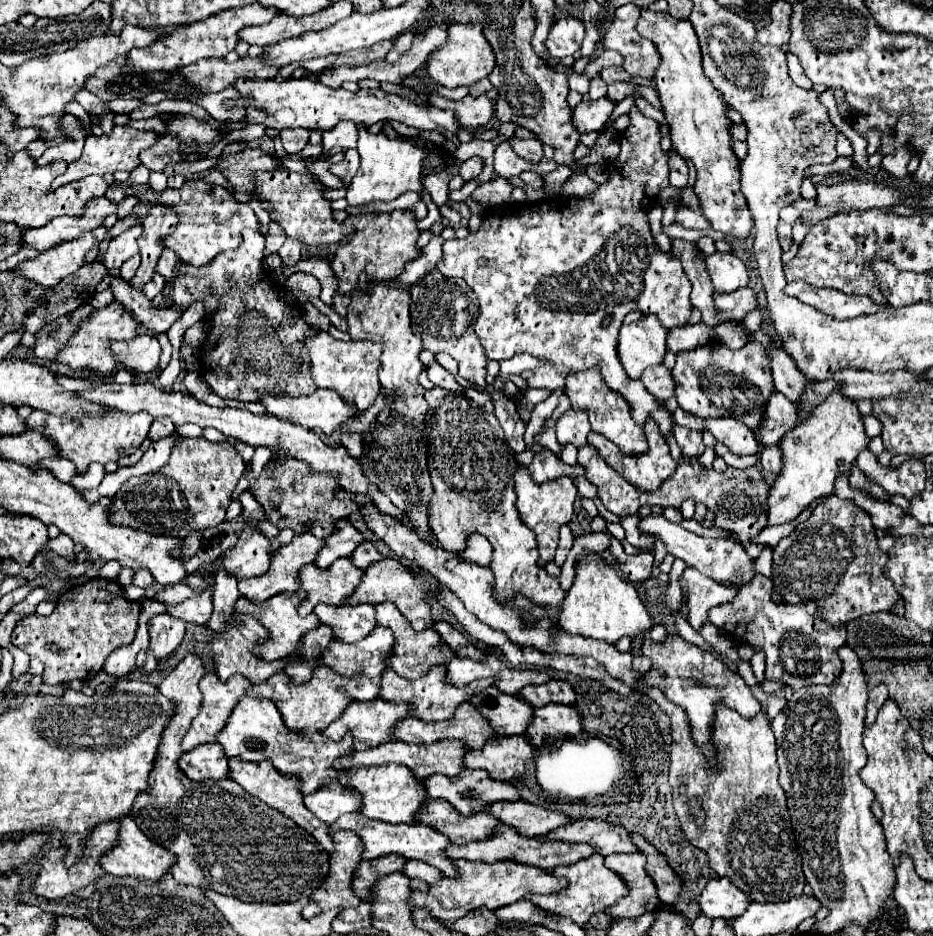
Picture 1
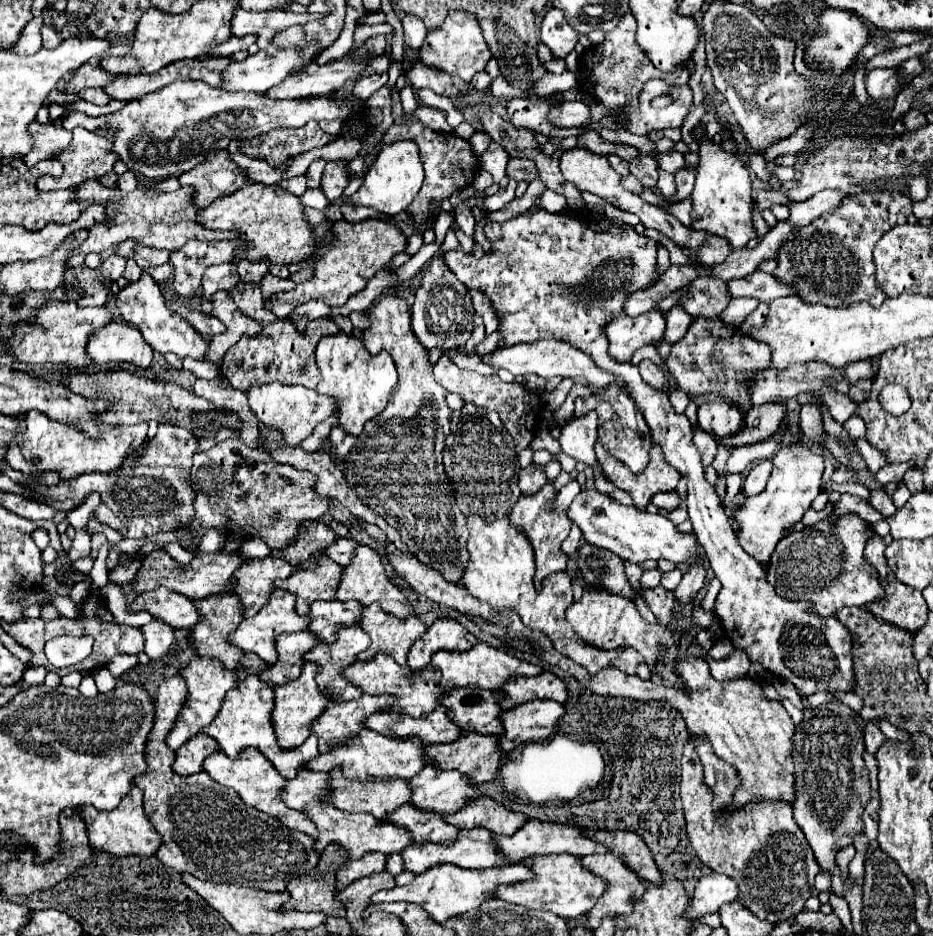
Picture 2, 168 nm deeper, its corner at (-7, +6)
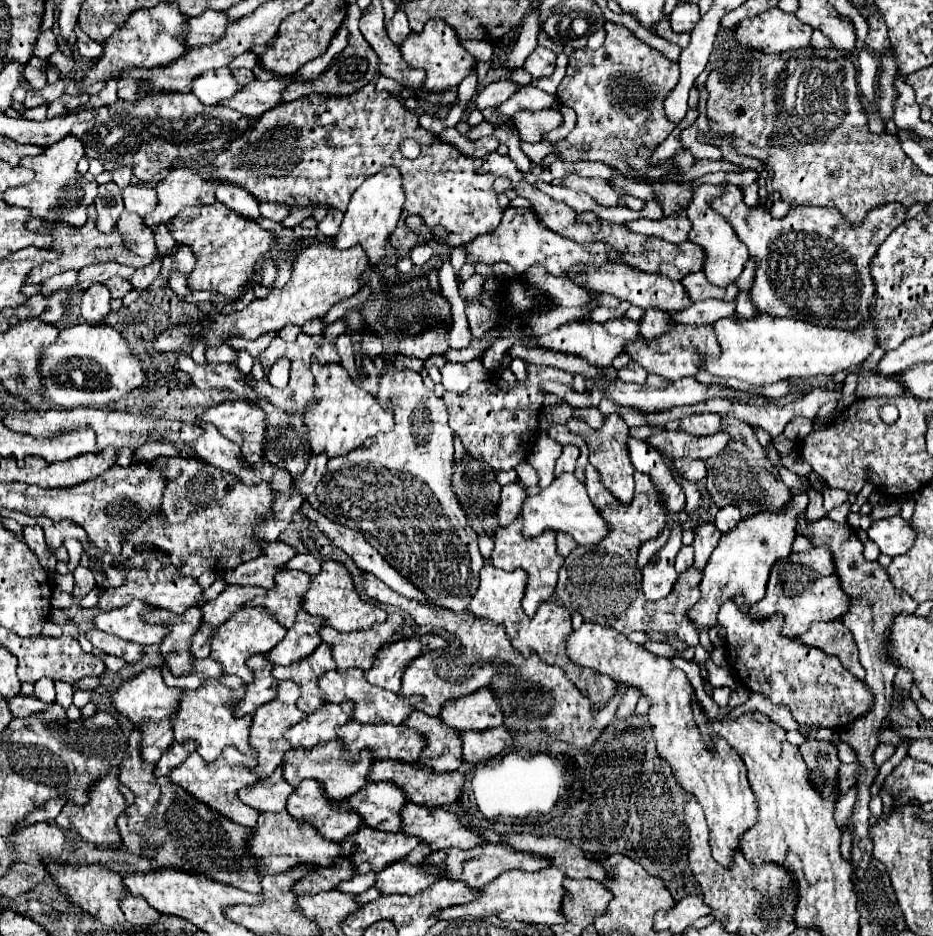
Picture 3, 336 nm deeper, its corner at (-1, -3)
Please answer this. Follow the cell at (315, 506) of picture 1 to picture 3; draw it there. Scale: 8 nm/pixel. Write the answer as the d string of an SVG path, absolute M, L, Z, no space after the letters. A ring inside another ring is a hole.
M159 457L157 463L163 465L167 477L167 493L163 495L163 517L147 521L147 525L143 525L143 529L139 529L135 537L127 537L127 545L123 545L123 553L119 557L111 557L109 553L95 549L95 545L89 547L89 561L91 561L89 569L95 573L95 581L101 589L121 587L131 569L143 569L153 559L157 559L161 565L175 565L183 575L199 577L205 571L221 571L221 567L233 569L243 561L257 559L263 553L259 539L255 537L255 527L263 525L275 515L273 513L275 491L271 483L245 485L233 473L227 473L201 459Z

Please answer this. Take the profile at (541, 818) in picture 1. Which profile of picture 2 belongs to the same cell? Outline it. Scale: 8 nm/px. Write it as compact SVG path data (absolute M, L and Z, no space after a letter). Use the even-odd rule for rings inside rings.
M477 798L477 800L467 800L465 808L457 810L455 814L445 816L445 822L453 824L455 828L487 828L493 834L503 834L503 836L513 836L517 828L527 820L523 814L515 814L503 804L497 804L491 798Z

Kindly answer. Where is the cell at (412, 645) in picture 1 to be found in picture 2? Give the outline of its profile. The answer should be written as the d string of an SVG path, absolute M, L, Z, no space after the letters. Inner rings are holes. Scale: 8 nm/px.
M379 604L365 606L359 626L371 638L371 646L367 650L369 656L387 654L401 666L407 666L407 650L427 630L417 616L407 616L401 620L383 612Z

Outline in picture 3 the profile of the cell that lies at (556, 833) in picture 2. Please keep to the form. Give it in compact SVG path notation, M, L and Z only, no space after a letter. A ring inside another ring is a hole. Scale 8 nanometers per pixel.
M497 843L497 845L483 845L479 849L469 849L469 851L463 851L463 849L441 849L441 851L435 851L431 853L431 857L427 857L427 861L431 865L431 869L445 869L447 871L447 877L449 879L455 879L455 881L465 881L467 885L475 887L475 889L481 889L483 885L491 883L495 877L499 877L503 871L509 871L509 869L525 869L525 871L539 871L539 869L545 869L551 865L551 859L549 857L535 857L535 853L527 853L527 851L517 851L517 849L511 849L509 845L505 843Z

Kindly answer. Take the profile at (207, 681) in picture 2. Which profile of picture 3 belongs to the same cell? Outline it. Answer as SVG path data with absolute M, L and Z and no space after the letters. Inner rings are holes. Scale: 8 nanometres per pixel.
M145 669L135 679L123 683L113 695L113 705L117 711L125 713L135 725L143 727L143 759L157 763L163 755L163 749L169 749L175 743L175 731L171 725L171 717L179 711L179 703L183 697L183 689L169 687L163 681L161 669Z

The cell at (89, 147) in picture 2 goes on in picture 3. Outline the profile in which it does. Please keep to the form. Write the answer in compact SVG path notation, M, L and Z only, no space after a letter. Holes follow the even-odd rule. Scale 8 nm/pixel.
M67 135L65 139L47 147L37 157L25 157L19 165L31 167L35 171L35 179L25 183L25 185L7 189L3 199L9 205L31 209L33 217L43 217L43 219L49 219L49 221L61 221L61 223L67 223L67 225L73 225L73 227L83 225L85 219L87 219L85 207L95 201L99 185L95 181L87 181L77 171L77 163L79 163L81 157L85 157L83 143L73 135Z

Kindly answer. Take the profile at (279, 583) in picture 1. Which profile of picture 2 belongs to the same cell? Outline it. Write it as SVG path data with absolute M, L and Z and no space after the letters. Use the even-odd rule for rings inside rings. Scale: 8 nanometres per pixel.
M263 558L263 560L249 560L245 568L237 568L237 588L233 592L239 596L243 604L243 618L255 616L259 608L269 600L273 592L273 580L289 578L295 572L291 564L277 558Z

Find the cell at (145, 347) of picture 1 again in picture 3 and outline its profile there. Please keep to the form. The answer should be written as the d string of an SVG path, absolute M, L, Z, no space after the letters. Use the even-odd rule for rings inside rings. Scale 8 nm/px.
M89 323L63 329L59 341L43 351L43 365L39 371L47 389L47 399L65 409L79 407L79 391L107 391L109 401L117 401L145 381L141 359L131 351L127 339L113 327Z

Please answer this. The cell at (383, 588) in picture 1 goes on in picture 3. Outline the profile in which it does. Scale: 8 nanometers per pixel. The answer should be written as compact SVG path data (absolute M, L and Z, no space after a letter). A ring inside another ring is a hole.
M325 561L321 573L313 575L311 589L307 591L307 597L303 597L303 609L311 615L319 615L325 619L325 625L331 625L339 631L357 631L357 629L369 629L375 623L387 621L387 611L377 607L371 601L365 601L359 597L353 577L347 571L347 567L339 561Z

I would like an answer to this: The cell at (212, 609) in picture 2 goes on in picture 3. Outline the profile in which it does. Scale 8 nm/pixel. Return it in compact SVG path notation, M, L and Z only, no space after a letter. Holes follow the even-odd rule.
M199 607L187 609L187 613L173 615L167 609L157 609L147 617L151 623L167 623L171 627L171 633L161 643L161 653L169 665L169 671L177 677L191 675L193 673L193 661L191 655L191 639L199 631L203 613Z

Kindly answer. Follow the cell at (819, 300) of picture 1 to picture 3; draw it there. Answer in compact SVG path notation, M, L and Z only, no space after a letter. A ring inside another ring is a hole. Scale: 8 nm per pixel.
M705 299L691 305L691 309L685 309L685 313L673 313L675 323L689 323L689 325L711 325L723 317L735 315L735 299L723 301L723 299Z

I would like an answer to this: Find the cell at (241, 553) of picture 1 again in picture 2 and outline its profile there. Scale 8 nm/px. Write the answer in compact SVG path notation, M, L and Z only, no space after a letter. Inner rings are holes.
M155 550L143 558L141 568L137 570L137 574L133 578L133 590L135 590L135 594L141 594L141 592L153 590L157 586L165 586L173 592L189 596L191 600L201 600L201 598L207 598L213 594L225 594L231 590L229 584L231 584L233 572L243 562L245 560L237 552L217 552L217 554L197 554L189 564L177 564L165 552Z

